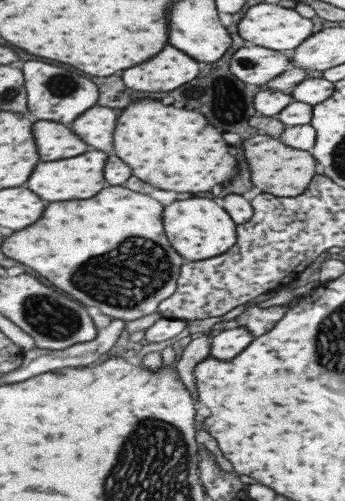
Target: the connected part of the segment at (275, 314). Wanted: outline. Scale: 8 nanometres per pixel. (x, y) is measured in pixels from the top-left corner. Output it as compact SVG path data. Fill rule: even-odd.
M255 304L247 307L236 321L242 327L248 327L248 331L253 333L254 337L260 337L268 331L272 331L282 319L284 314L290 310L290 305L270 306L268 308L260 308Z

